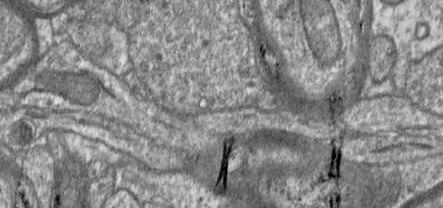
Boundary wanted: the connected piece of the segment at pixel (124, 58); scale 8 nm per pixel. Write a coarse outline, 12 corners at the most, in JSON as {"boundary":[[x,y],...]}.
{"boundary":[[115,23],[98,65],[122,78],[133,70],[128,33]]}

